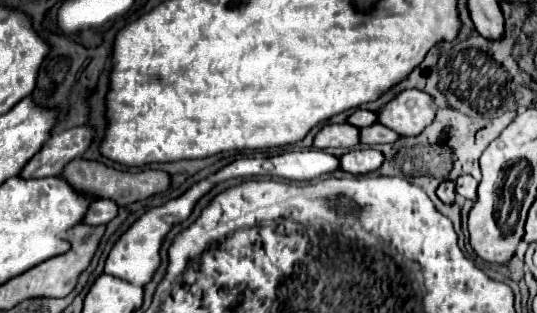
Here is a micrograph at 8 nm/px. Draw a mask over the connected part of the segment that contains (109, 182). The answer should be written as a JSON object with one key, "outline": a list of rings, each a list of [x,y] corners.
{"outline":[[[74,158],[70,164],[66,164],[62,176],[76,188],[100,198],[110,198],[120,206],[138,202],[138,200],[146,200],[154,194],[160,194],[164,190],[170,188],[172,178],[170,174],[162,172],[162,170],[144,170],[144,172],[122,172],[122,170],[114,170],[98,160],[84,160],[84,158]]]}

